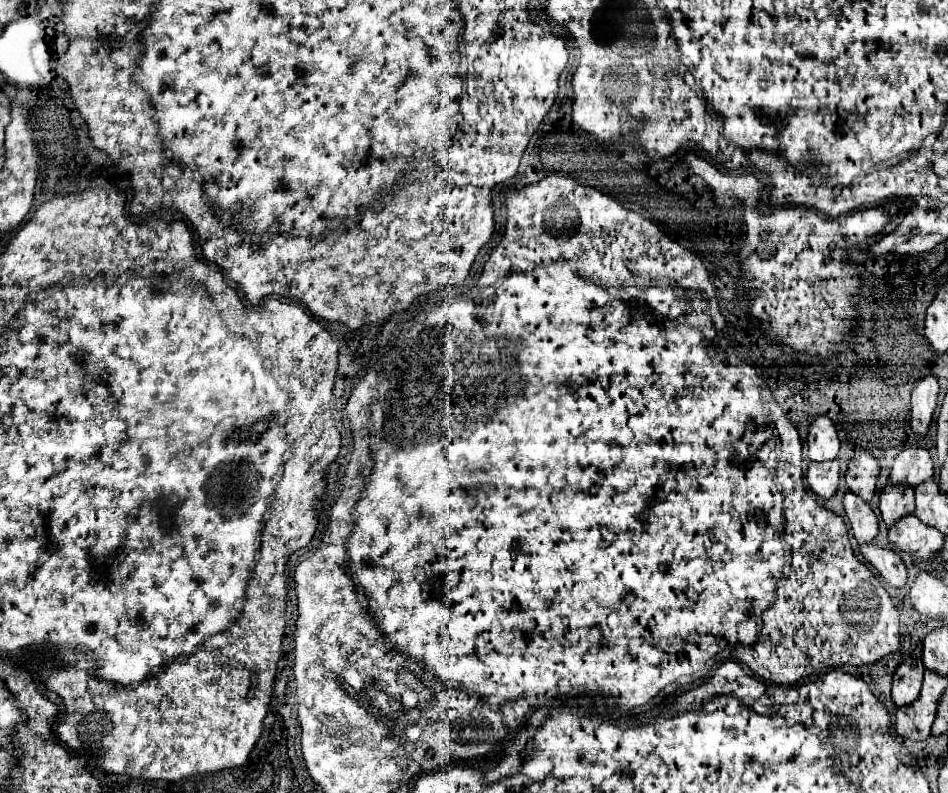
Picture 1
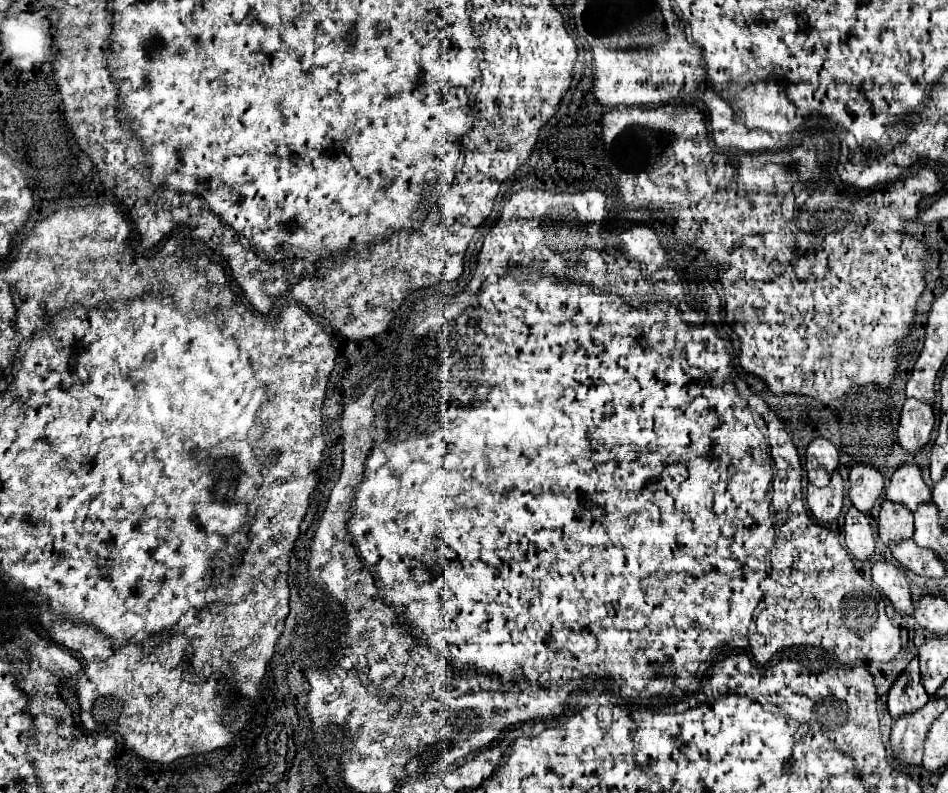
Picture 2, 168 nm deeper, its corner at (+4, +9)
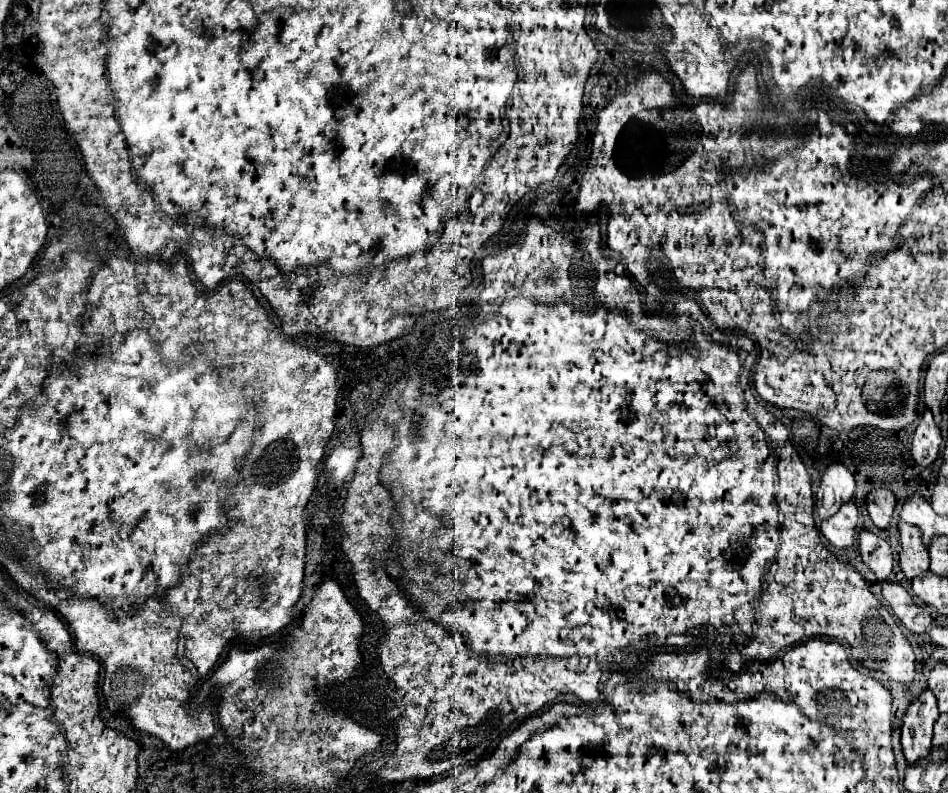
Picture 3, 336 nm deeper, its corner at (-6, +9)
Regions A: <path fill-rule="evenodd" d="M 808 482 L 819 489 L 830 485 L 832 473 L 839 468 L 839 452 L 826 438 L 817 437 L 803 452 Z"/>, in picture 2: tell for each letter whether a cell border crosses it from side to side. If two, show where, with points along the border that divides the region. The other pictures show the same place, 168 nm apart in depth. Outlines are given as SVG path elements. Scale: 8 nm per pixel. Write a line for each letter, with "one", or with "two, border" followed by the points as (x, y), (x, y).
A: one

